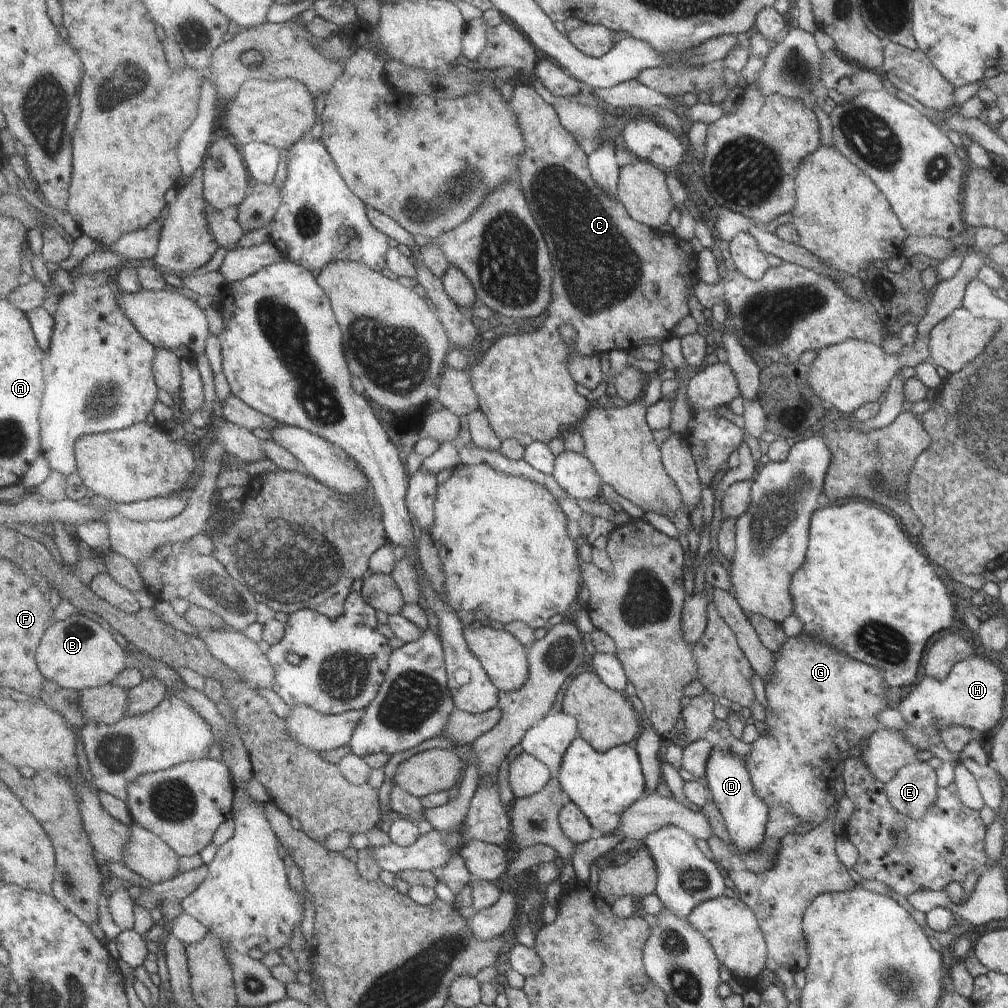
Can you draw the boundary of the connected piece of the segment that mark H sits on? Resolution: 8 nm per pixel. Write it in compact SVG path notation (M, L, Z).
M971 655L953 664L945 678L923 676L919 684L898 702L897 712L905 722L905 728L897 730L901 738L913 746L913 750L929 751L934 758L946 762L949 753L945 749L939 730L947 726L977 730L983 736L997 729L1003 719L1003 676L993 664L984 658Z

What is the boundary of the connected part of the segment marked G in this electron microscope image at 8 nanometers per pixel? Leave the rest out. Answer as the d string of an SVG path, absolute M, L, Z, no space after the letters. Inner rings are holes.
M803 633L787 638L785 644L773 653L773 672L764 682L765 732L751 744L751 752L745 755L753 785L765 805L783 804L806 824L819 825L829 816L830 811L833 813L837 800L843 795L833 788L835 778L839 778L835 772L839 756L849 748L859 747L861 740L866 740L879 730L876 715L887 709L885 692L888 689L877 668L857 662L829 648L827 644L813 642Z

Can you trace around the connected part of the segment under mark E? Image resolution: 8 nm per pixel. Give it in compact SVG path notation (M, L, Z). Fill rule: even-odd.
M921 761L901 766L882 786L891 807L915 822L923 817L927 806L935 800L936 788L935 771Z

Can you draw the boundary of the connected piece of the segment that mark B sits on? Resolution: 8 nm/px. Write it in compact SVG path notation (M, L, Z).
M71 615L45 631L37 653L37 664L46 679L63 688L82 691L112 684L127 668L127 656L115 636L99 622L86 616Z

